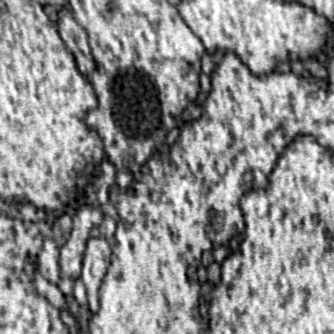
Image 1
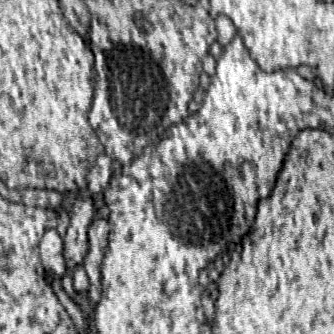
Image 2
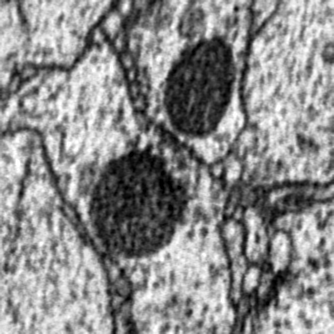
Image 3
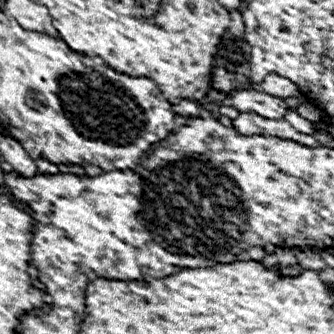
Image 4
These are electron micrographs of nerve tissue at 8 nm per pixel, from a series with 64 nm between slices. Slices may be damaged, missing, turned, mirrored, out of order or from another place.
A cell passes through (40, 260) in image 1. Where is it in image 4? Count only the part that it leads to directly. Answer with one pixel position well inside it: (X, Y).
(275, 86)

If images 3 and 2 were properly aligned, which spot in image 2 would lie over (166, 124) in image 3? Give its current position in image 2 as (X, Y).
(167, 124)

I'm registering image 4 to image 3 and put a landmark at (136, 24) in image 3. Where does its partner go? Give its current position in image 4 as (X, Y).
(21, 152)

